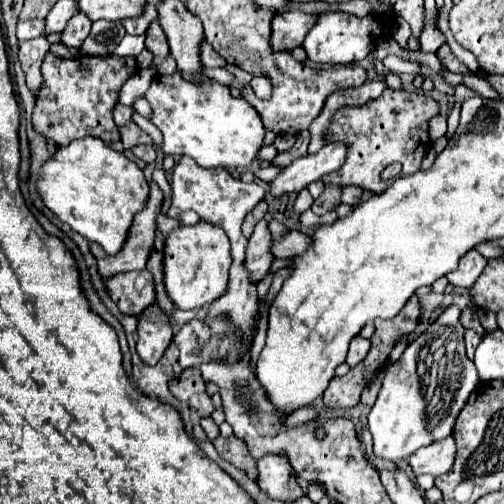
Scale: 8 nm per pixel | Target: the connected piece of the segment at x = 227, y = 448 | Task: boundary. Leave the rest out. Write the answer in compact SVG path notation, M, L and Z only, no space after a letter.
M219 435L219 437L215 439L215 447L217 447L219 455L221 455L225 461L229 461L231 465L235 465L235 467L241 469L241 471L249 471L249 469L255 467L255 459L249 455L249 451L247 451L247 447L245 447L245 441L241 441L241 439L237 439L237 437L225 439L225 437Z

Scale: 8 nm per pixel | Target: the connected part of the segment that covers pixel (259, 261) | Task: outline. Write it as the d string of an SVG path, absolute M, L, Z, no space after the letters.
M263 219L261 223L257 223L257 227L249 239L247 259L245 259L245 265L251 273L251 281L255 281L255 283L261 281L267 275L267 271L271 269L271 263L273 263L273 255L269 255L271 245L273 245L273 239L271 239L267 221Z

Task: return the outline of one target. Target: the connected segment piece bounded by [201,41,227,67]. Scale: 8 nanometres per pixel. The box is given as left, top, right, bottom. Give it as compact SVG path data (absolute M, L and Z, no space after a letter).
M203 41L203 45L201 45L201 63L203 63L205 67L227 67L225 59L221 59L221 55L217 55L217 53L209 47L209 43L205 43L205 41Z

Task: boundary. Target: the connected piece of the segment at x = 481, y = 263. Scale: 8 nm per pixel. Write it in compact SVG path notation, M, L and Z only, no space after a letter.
M469 251L465 257L461 257L459 267L447 275L449 283L457 287L473 287L473 283L479 279L479 275L485 269L487 259L479 251Z

